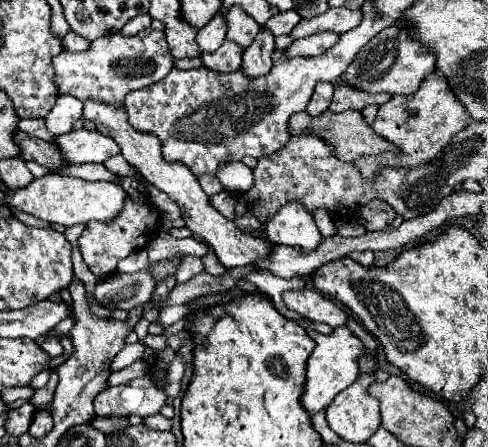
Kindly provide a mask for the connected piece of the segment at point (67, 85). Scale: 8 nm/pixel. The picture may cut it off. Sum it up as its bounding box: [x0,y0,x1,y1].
[52,28,174,104]

